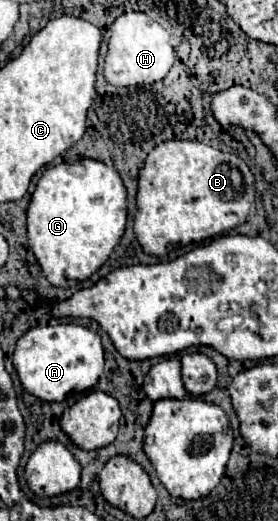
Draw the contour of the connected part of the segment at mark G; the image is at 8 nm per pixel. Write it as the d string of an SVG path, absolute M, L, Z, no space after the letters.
M98 160L48 168L28 206L28 244L52 286L72 288L96 274L124 236L128 220L126 186L120 174Z

